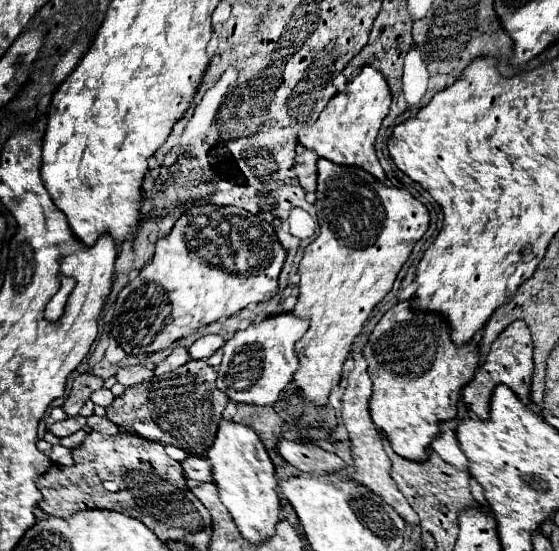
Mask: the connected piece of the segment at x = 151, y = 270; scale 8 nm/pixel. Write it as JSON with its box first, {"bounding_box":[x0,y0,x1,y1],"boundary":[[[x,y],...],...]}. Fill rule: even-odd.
{"bounding_box":[111,204,285,356],"boundary":[[[203,204],[187,210],[173,226],[171,234],[163,236],[155,246],[153,260],[129,282],[117,296],[111,336],[133,356],[153,354],[169,348],[179,338],[203,328],[221,318],[229,318],[251,302],[265,302],[279,292],[277,278],[285,264],[285,250],[279,244],[275,230],[265,220],[235,206]]]}

